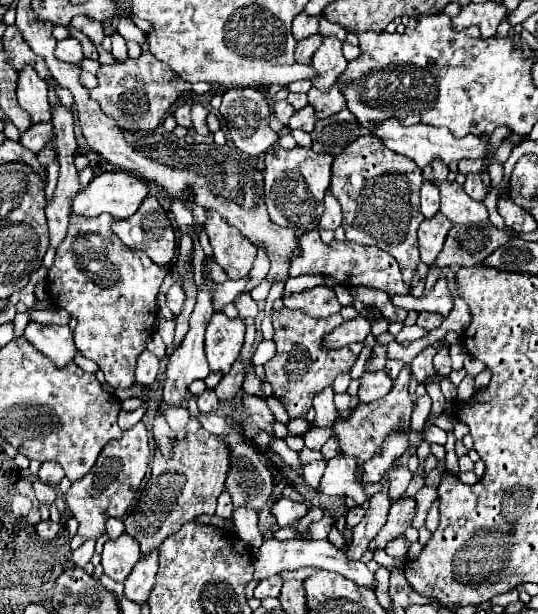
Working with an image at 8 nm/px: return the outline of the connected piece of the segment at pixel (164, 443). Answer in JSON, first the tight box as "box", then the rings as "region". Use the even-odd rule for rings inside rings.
{"box":[152,412,176,458],"region":[[[156,412],[152,432],[154,432],[154,442],[158,450],[164,454],[164,458],[172,458],[172,446],[174,446],[176,436],[164,418],[164,412]]]}

